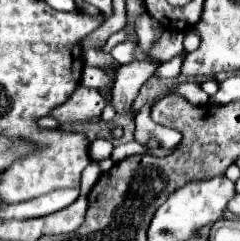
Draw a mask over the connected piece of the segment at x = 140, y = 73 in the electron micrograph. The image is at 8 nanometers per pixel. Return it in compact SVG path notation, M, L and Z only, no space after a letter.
M130 62L130 64L122 64L116 70L116 78L113 85L112 103L116 113L128 114L130 110L134 110L134 100L138 96L140 86L154 76L156 68L160 66L160 62Z

